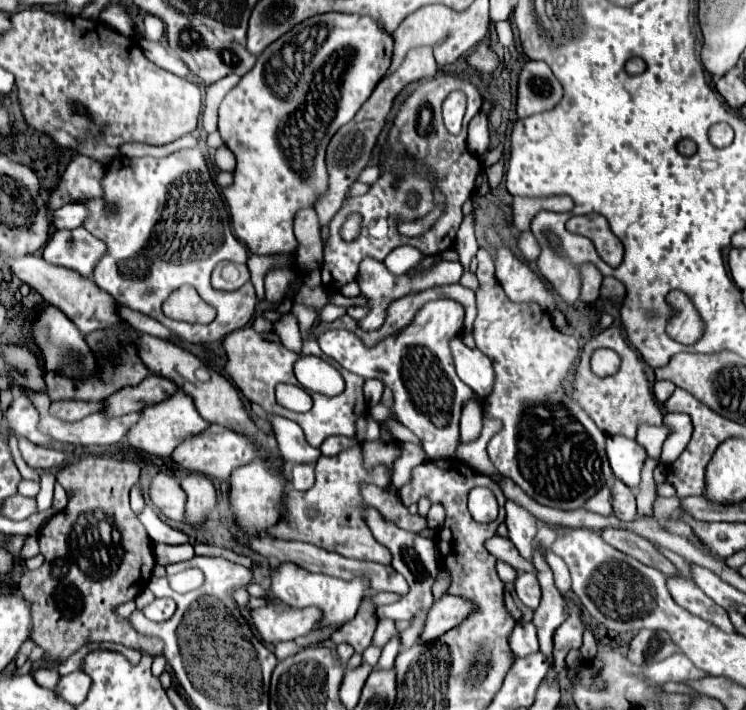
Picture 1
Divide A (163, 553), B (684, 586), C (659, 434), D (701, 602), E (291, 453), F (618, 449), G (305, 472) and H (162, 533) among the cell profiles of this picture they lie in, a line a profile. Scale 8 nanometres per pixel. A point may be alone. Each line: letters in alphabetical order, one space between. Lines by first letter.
A
B D
C
E
F
G
H

